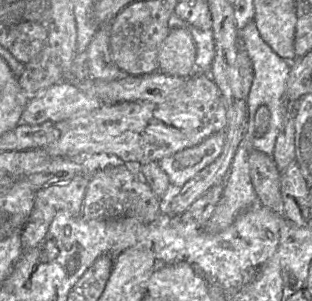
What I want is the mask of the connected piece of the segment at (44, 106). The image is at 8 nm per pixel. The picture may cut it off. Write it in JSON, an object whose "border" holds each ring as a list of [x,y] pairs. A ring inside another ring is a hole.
{"border":[[[62,81],[28,101],[19,124],[40,125],[46,121],[57,123],[101,106],[98,99],[87,96],[72,83]]]}

